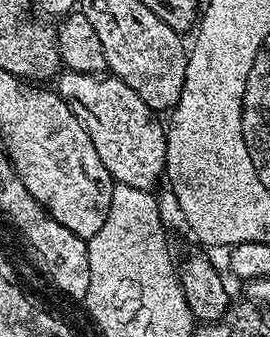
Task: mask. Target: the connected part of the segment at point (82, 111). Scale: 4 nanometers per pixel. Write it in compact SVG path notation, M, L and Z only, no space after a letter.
M62 71L56 78L56 92L88 131L92 147L96 147L96 155L100 155L100 163L104 163L117 184L153 190L154 184L163 180L166 129L163 122L161 125L154 118L157 117L155 110L149 109L132 87L113 75Z

